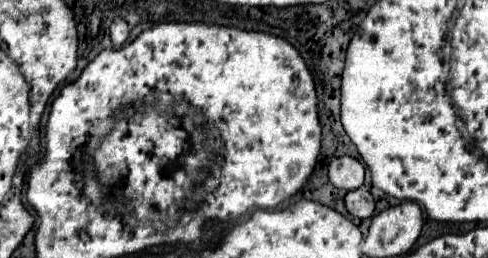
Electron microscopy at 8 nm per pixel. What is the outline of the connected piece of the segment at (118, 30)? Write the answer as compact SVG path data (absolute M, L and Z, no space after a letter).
M115 18L111 24L111 40L113 46L121 46L129 36L129 24L123 18Z

